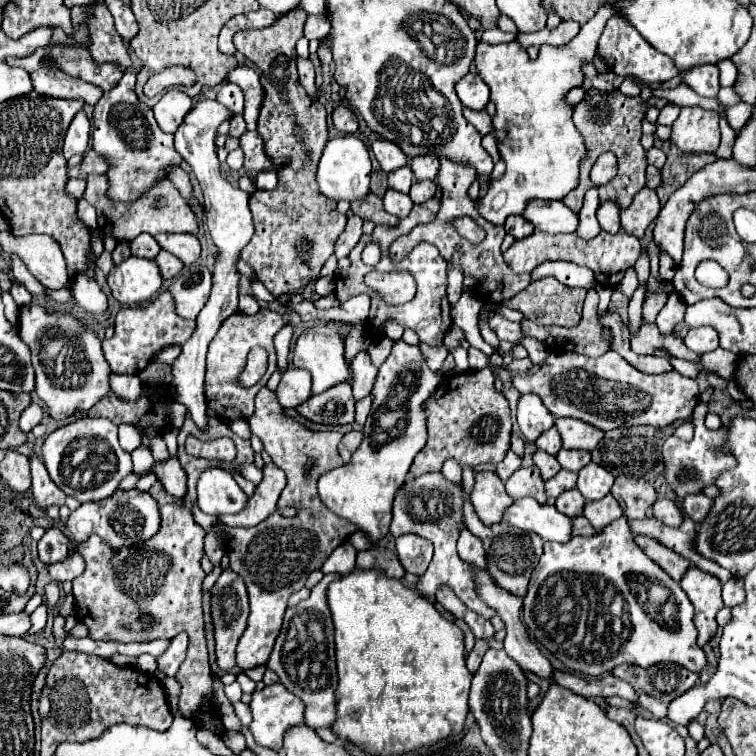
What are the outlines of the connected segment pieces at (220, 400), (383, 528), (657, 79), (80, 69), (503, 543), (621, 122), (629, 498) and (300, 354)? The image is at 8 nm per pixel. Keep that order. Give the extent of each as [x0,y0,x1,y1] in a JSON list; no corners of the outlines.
[[206,309,284,421],[318,339,444,543],[596,17,680,85],[10,45,124,91],[464,501,544,597],[564,89,668,211],[610,475,656,521],[292,325,352,395]]

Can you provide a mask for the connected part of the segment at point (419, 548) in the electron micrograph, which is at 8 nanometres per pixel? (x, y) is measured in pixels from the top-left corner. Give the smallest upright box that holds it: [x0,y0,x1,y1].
[396,535,432,575]

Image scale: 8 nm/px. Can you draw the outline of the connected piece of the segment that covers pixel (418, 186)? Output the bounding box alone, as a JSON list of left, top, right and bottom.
[408,181,438,203]

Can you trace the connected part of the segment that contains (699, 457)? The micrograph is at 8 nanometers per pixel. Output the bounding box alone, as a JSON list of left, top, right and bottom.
[662,403,736,497]

